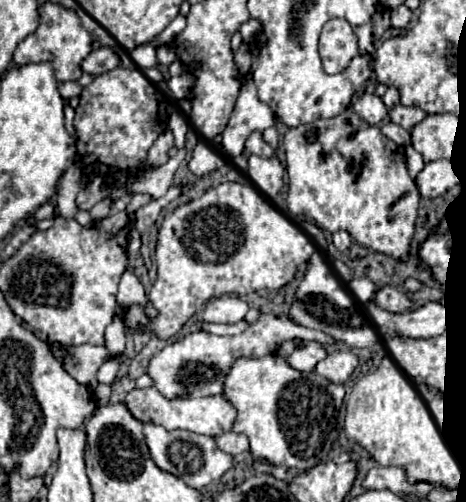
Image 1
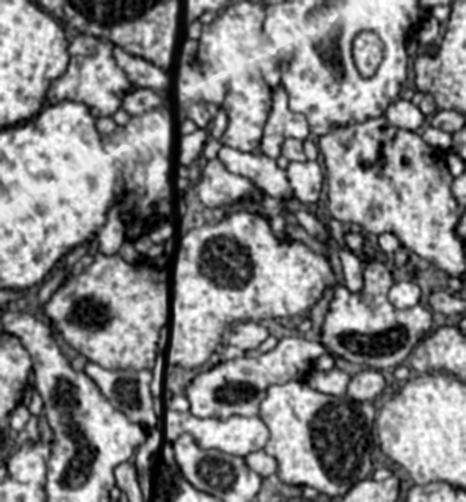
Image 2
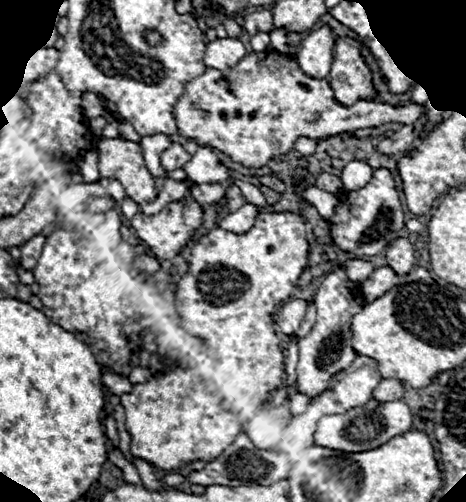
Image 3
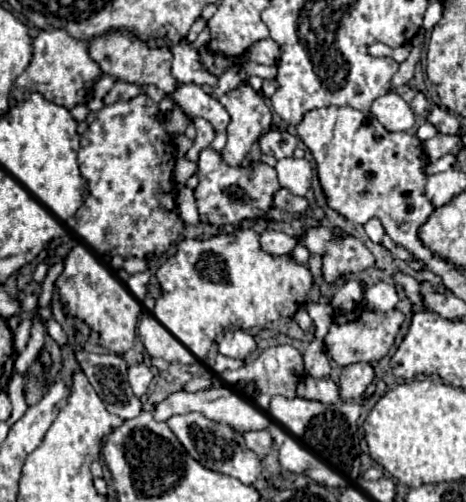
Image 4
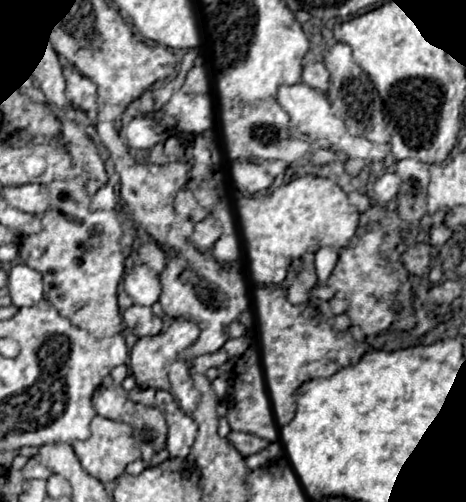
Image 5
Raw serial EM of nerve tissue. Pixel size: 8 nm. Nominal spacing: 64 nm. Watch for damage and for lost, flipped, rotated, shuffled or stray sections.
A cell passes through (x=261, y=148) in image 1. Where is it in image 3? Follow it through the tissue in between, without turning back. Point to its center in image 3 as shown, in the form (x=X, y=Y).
(x=175, y=157)

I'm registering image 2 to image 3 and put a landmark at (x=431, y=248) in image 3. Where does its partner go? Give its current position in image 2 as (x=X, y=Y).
(x=394, y=400)

